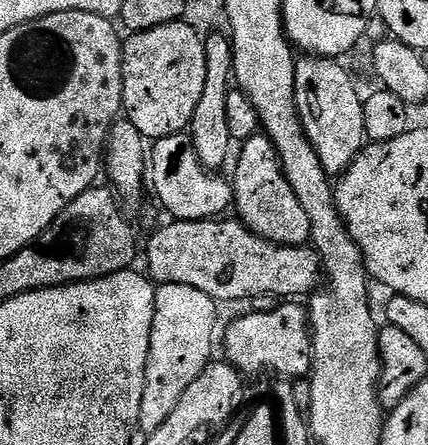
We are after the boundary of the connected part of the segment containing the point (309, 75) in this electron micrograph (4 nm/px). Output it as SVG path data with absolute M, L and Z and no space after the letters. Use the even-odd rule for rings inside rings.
M313 55L299 56L296 61L298 114L324 171L331 175L345 173L368 141L364 127L363 94L358 94L349 71L342 64L338 59Z

